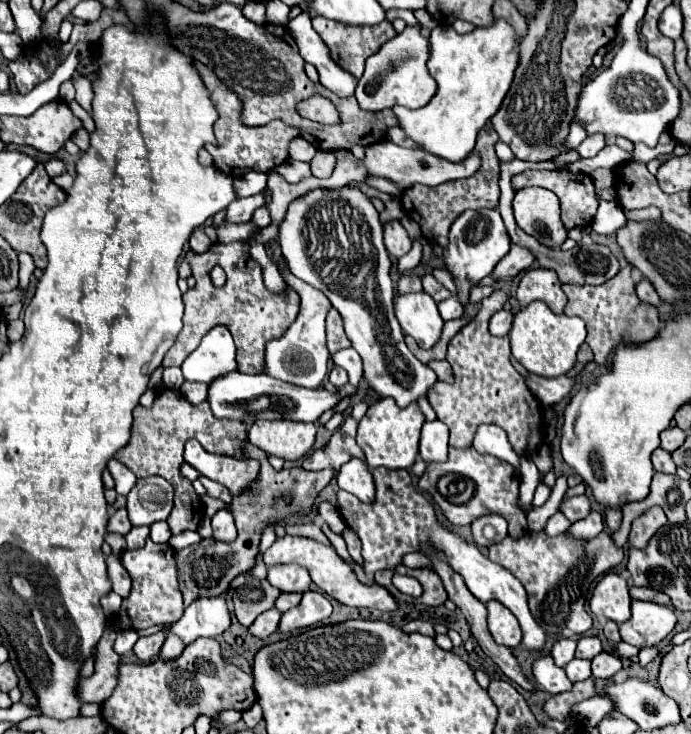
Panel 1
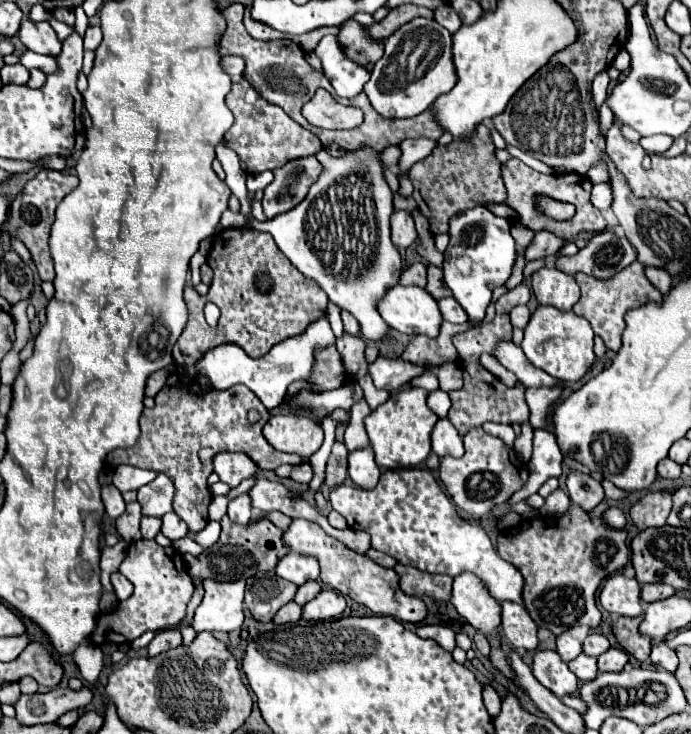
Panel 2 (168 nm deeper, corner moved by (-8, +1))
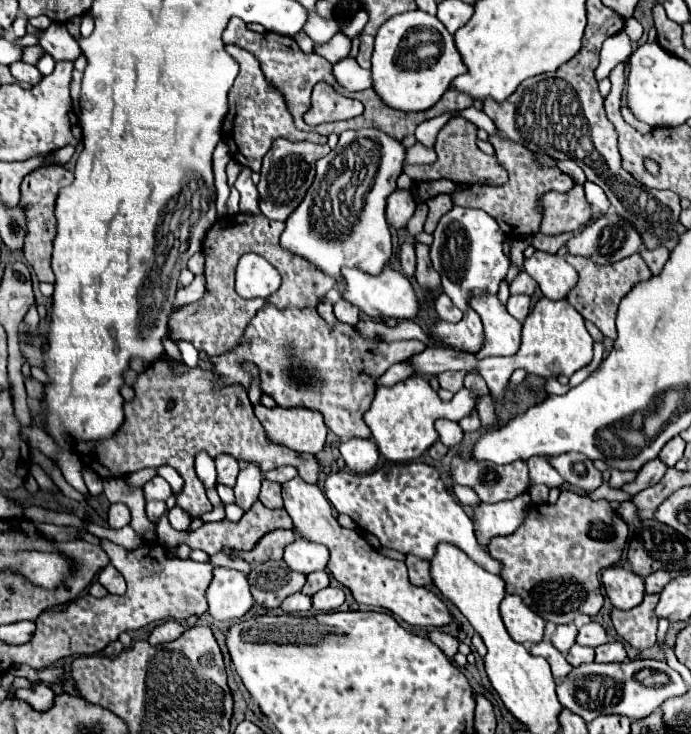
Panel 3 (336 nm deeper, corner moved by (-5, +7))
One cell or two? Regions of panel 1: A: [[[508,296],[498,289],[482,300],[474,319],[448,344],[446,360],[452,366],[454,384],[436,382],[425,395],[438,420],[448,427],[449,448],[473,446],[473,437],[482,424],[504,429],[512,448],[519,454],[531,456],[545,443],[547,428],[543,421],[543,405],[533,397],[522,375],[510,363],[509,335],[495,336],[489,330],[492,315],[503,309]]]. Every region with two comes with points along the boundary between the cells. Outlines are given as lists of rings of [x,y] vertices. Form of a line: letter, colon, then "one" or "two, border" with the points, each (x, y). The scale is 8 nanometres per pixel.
A: one

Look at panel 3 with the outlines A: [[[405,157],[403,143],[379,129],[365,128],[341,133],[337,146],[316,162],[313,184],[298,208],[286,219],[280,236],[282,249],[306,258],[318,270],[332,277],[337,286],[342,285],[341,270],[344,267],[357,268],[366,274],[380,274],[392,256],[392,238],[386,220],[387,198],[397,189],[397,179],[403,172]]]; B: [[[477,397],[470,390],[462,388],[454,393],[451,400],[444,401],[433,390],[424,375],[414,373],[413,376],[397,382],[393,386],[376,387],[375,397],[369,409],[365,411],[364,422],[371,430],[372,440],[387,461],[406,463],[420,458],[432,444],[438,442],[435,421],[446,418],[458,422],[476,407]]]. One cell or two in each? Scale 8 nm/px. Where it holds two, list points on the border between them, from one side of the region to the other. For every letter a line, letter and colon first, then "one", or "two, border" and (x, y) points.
A: one
B: one

